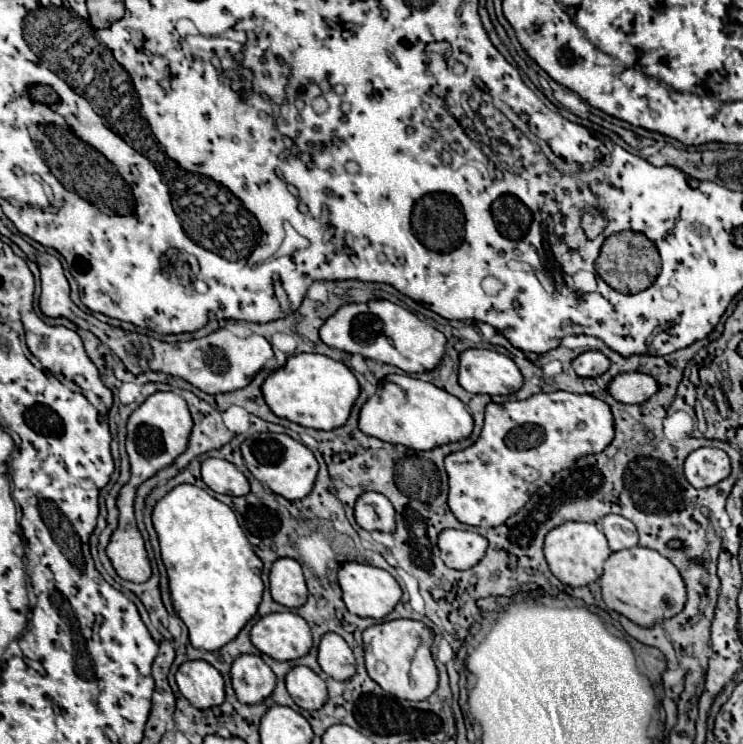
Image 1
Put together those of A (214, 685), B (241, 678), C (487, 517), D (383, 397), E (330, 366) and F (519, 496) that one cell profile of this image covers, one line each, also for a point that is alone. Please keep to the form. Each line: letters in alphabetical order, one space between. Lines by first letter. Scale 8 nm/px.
A
B
C F
D
E

